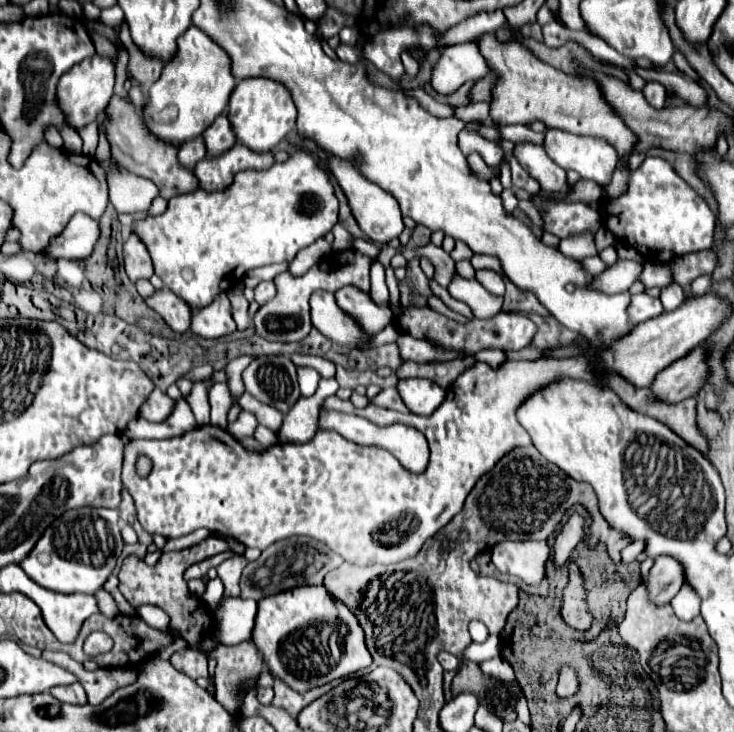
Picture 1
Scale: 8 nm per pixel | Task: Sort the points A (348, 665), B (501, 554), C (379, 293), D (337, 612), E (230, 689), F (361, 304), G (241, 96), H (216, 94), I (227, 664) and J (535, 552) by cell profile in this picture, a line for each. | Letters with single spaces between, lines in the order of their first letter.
A D
B J
C
E I
F
G
H

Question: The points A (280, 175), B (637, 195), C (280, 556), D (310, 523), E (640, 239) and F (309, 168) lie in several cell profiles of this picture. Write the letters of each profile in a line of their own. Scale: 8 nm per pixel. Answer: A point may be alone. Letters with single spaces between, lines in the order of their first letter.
A F
B E
C
D

